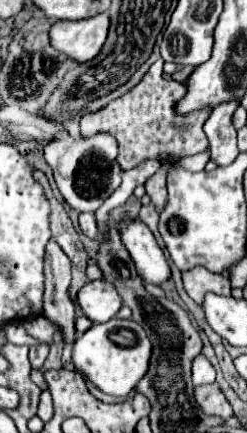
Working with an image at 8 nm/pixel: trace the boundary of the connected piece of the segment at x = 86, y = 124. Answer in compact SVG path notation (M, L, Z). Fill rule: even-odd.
M157 60L133 90L109 102L103 110L85 114L81 118L81 136L89 138L99 132L109 132L115 136L119 146L117 164L121 166L123 172L135 168L145 160L159 160L159 162L179 160L183 156L209 150L209 140L203 132L203 124L211 116L211 110L201 108L189 112L187 116L179 114L177 102L185 98L187 86L175 80L167 82L163 80L161 74L163 74L163 60Z

